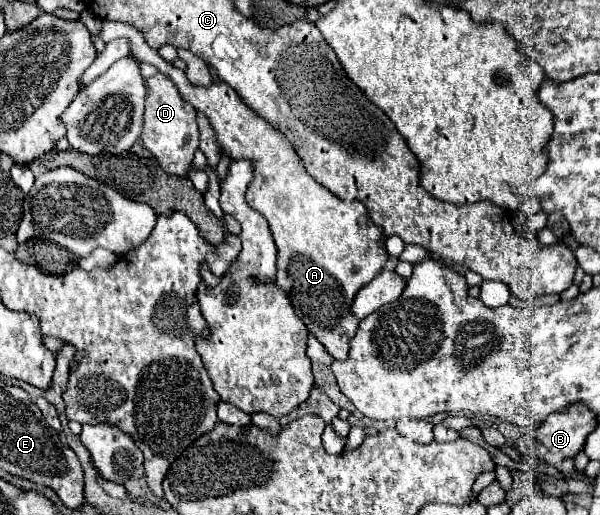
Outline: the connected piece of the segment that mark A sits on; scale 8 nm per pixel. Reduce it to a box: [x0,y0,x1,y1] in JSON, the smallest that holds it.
[183,84,387,360]

